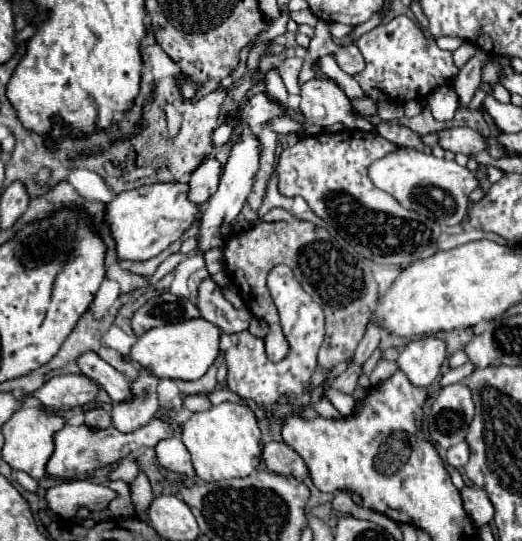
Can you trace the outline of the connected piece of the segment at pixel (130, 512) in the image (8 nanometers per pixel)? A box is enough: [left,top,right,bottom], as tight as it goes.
[108,481,136,519]

